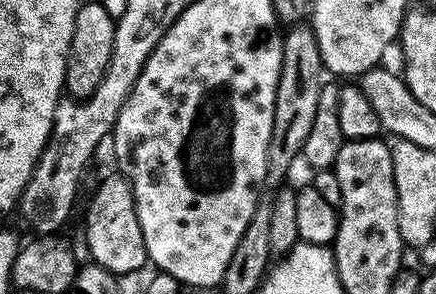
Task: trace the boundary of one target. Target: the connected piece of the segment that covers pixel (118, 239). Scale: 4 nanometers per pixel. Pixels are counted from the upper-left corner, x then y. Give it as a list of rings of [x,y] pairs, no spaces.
[[[119,173],[106,177],[93,194],[86,210],[86,244],[97,265],[116,276],[130,274],[147,265],[147,250],[144,248],[143,230],[135,212],[134,197],[130,185]]]

